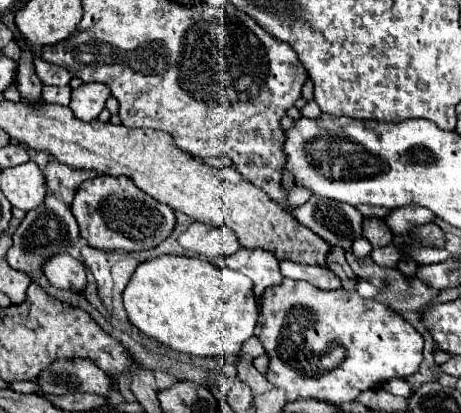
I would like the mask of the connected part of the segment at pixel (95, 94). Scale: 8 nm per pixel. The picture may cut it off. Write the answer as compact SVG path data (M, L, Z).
M83 84L73 90L73 98L69 108L79 120L91 122L99 116L99 112L105 108L105 102L109 98L109 86L105 84Z

